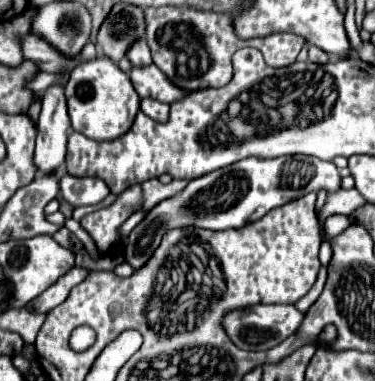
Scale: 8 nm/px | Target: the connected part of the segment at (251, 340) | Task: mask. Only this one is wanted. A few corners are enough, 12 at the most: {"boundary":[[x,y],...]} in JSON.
{"boundary":[[291,304],[231,310],[223,330],[237,348],[269,350],[303,314]]}

